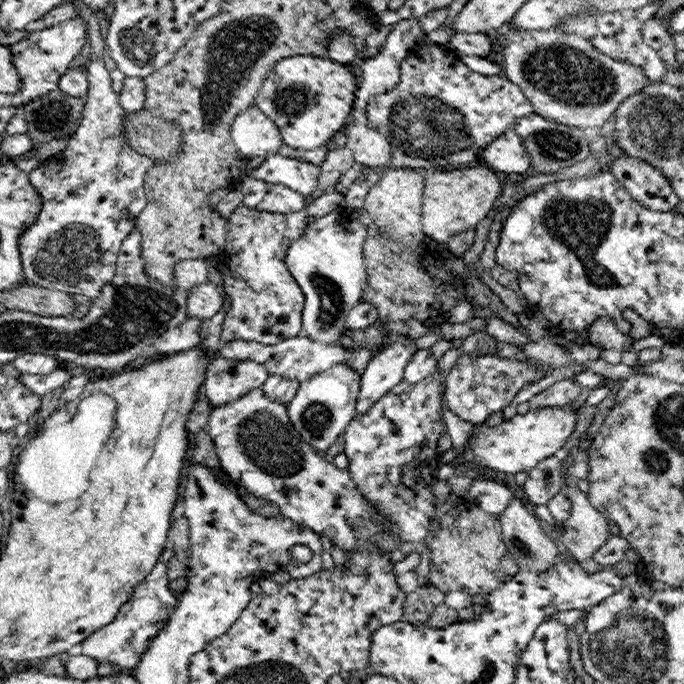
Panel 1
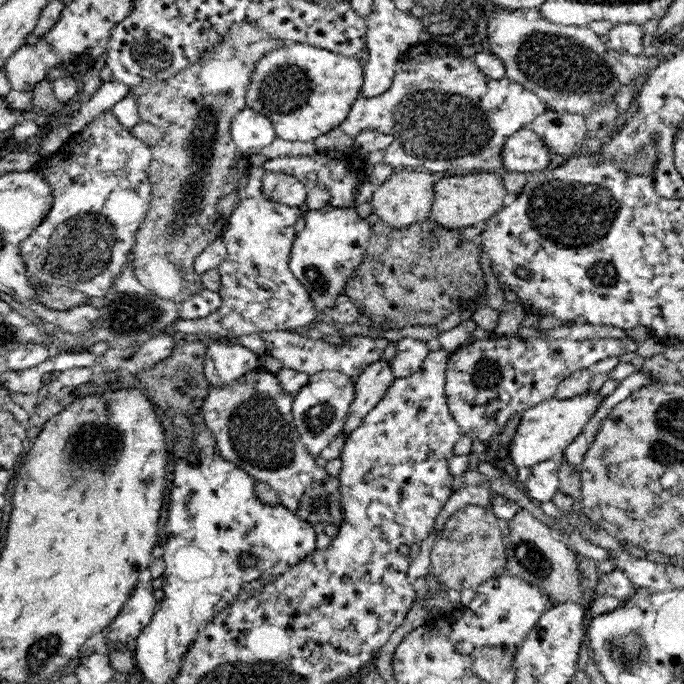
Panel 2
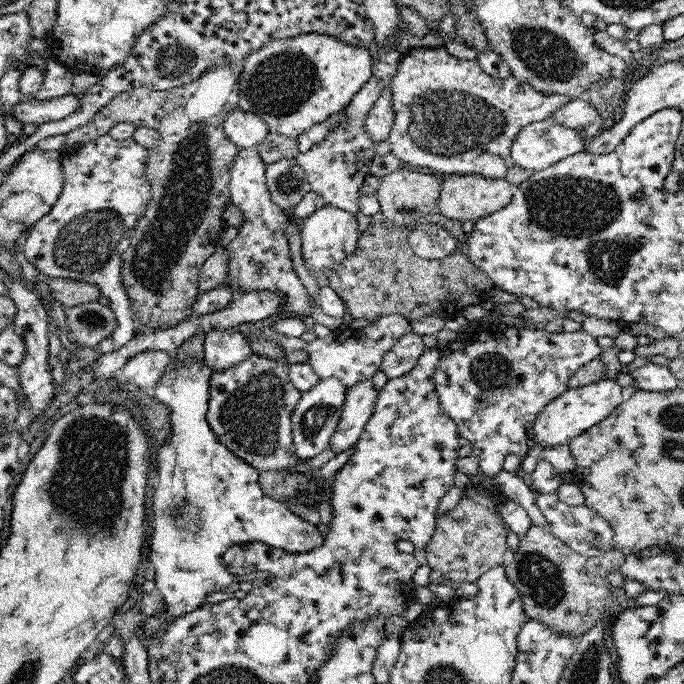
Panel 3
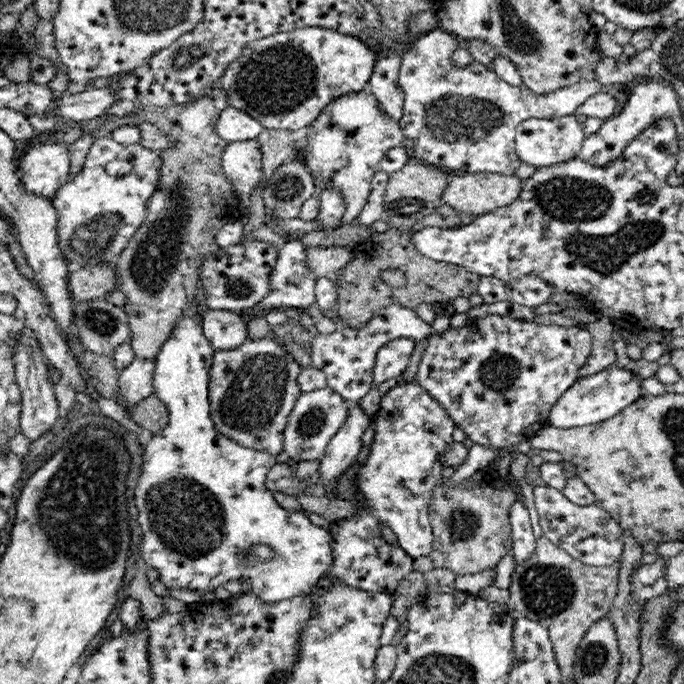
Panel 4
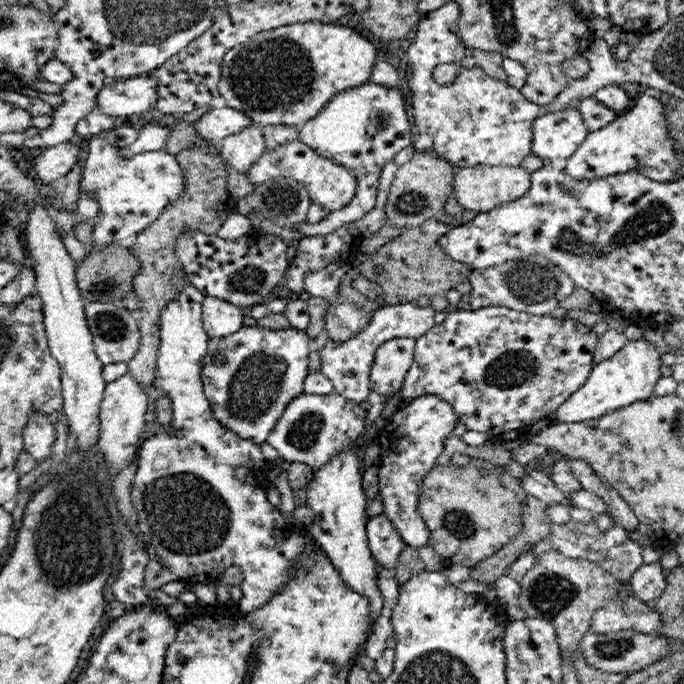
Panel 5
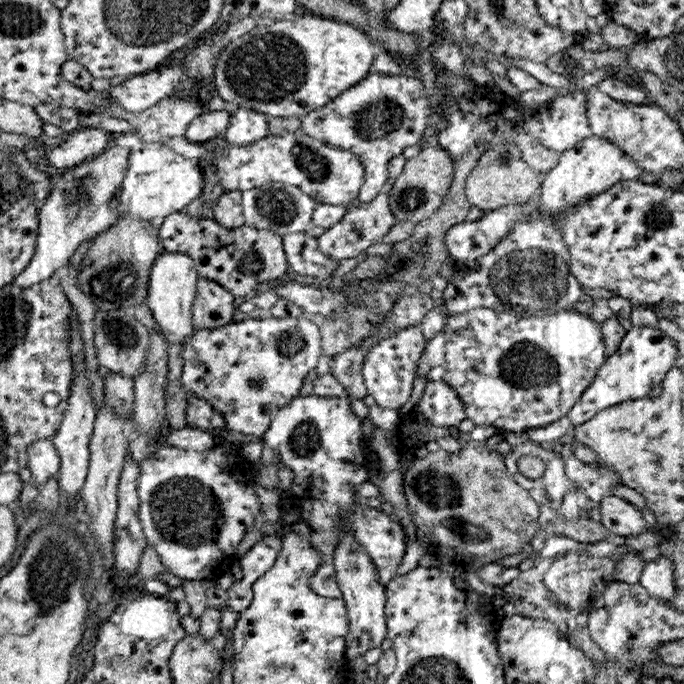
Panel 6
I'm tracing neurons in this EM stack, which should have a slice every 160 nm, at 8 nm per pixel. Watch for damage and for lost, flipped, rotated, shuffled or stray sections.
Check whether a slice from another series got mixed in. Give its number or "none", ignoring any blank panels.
none

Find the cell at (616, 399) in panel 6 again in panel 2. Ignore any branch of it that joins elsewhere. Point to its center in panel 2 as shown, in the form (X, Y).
(546, 430)

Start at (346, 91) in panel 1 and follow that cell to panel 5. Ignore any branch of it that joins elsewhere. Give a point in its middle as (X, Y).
(281, 77)

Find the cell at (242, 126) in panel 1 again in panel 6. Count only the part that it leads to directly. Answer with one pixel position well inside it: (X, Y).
(208, 125)

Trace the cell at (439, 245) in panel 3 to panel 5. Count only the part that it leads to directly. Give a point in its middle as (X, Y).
(682, 251)

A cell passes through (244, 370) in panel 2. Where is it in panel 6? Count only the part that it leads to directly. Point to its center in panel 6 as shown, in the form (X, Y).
(215, 306)

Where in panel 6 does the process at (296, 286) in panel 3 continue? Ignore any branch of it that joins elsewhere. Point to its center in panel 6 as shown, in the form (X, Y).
(248, 127)

